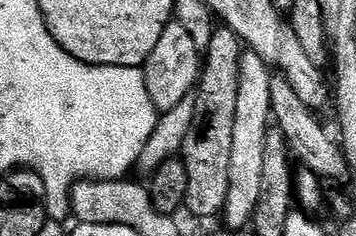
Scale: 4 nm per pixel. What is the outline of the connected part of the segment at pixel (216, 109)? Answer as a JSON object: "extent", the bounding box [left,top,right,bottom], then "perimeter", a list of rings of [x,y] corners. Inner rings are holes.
{"extent":[181,29,244,218],"perimeter":[[[216,29],[205,51],[199,85],[193,91],[197,109],[193,115],[193,128],[189,128],[189,136],[185,136],[181,157],[189,172],[185,210],[199,218],[222,215],[229,196],[229,160],[233,160],[234,121],[237,120],[237,92],[244,53],[244,43],[234,32]]]}

